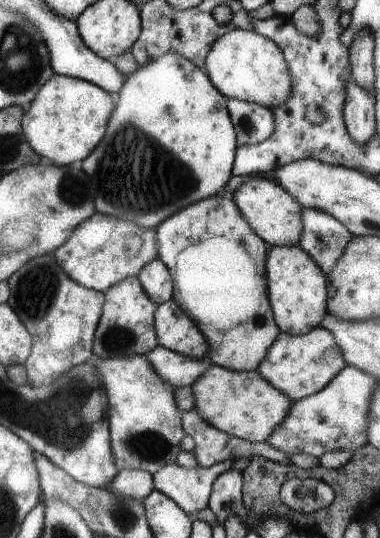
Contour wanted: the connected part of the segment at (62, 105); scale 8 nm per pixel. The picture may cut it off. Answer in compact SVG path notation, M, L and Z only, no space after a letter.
M52 74L25 108L22 129L30 147L43 161L62 167L78 166L104 137L114 106L110 92L98 85L77 77Z

